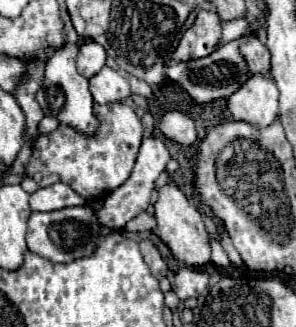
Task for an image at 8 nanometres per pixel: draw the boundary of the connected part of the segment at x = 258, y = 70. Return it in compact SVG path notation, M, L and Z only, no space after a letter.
M253 38L253 42L249 42L249 46L241 48L241 52L245 54L247 62L251 64L251 68L249 68L251 74L261 74L265 78L271 78L271 56L259 38Z

